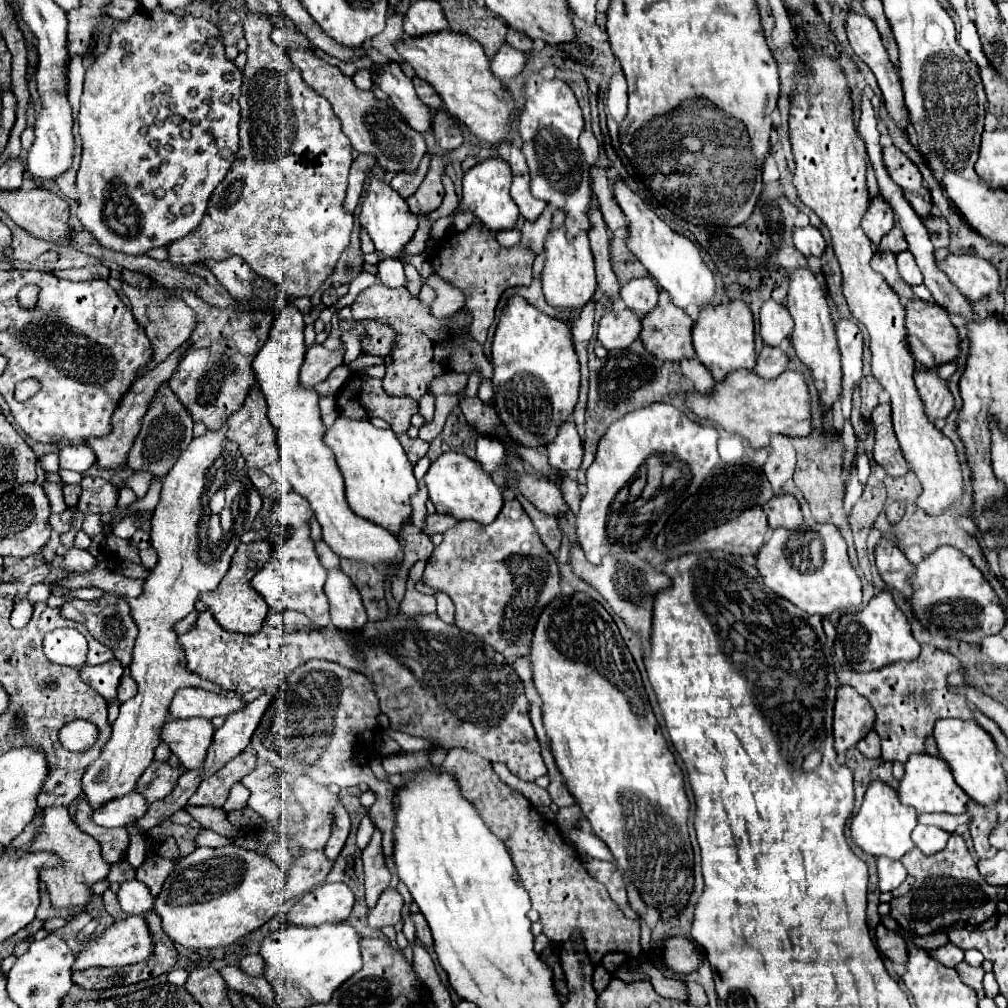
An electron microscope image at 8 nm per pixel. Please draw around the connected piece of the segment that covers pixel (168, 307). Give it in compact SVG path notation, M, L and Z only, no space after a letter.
M122 281L122 293L128 297L136 321L140 325L144 325L144 331L154 347L154 357L144 367L144 373L148 373L158 363L162 363L176 347L180 347L184 341L188 341L192 329L196 327L196 313L192 313L192 309L188 309L188 305L184 305L184 301L180 301L180 297L172 297L172 293L164 287L138 289L138 287L132 287L126 281Z

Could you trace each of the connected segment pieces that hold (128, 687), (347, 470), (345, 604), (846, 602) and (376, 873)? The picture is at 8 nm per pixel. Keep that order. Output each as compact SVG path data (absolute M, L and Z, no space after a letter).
M122 677L120 687L118 687L118 697L120 697L120 703L124 703L124 701L132 699L132 697L136 695L136 691L138 691L136 681L134 681L132 677Z
M338 417L330 431L326 431L324 441L334 451L336 463L344 475L350 509L390 533L400 535L404 523L412 517L410 499L418 493L418 481L396 435L390 429L376 429L370 421Z
M330 571L324 589L330 599L330 617L336 629L354 633L354 629L362 629L368 623L360 593L344 571Z
M802 523L800 529L774 529L770 533L770 539L762 545L760 553L756 555L756 569L760 577L764 579L764 585L778 593L780 597L788 599L790 603L798 605L808 615L828 615L832 611L852 611L862 607L862 583L852 569L846 553L846 541L840 537L838 529L834 525L814 523L806 525Z
M376 829L372 835L370 845L362 851L364 861L364 875L366 875L366 903L372 909L380 897L380 893L390 885L390 871L386 869L384 853L382 853L382 837Z

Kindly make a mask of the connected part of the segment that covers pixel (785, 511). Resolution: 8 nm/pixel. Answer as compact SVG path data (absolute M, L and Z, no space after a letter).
M780 493L766 501L764 513L768 515L770 527L798 527L804 521L798 501L790 493Z

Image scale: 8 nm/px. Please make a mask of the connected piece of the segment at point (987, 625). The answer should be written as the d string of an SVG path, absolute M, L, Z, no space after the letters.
M956 547L936 549L916 567L910 581L914 585L914 595L910 599L914 617L934 635L940 633L958 641L980 643L984 637L1000 633L1006 625L1006 613L996 591L990 587L982 571Z

